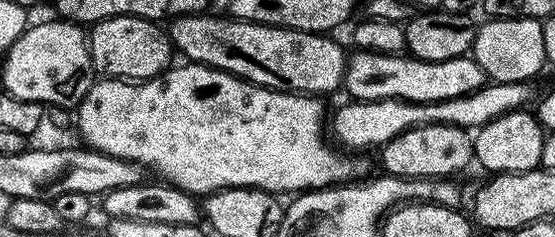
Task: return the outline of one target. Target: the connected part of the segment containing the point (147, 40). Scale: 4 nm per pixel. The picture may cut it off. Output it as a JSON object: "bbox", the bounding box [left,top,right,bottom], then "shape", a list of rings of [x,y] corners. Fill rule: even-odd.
{"bbox":[89,16,172,80],"shape":[[[118,16],[102,20],[89,32],[91,63],[96,73],[117,80],[153,80],[162,77],[172,63],[171,37],[163,32],[153,20],[142,20],[136,16]]]}

